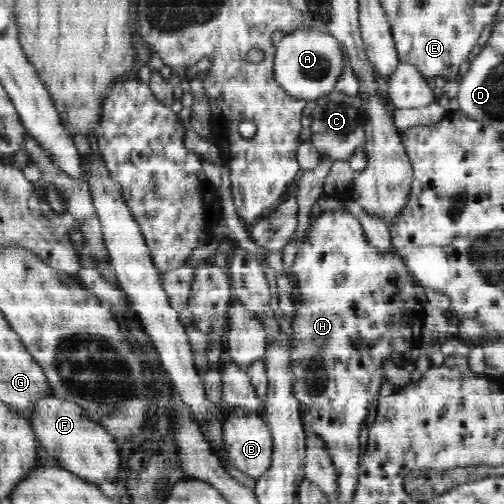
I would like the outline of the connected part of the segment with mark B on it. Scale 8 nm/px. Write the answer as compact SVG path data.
M258 415L232 416L222 425L222 440L229 462L257 479L272 466L273 435Z

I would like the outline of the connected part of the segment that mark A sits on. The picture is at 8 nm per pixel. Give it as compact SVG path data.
M308 27L287 33L276 45L273 60L276 81L290 96L315 100L336 88L337 80L345 74L348 60L343 44L337 37Z

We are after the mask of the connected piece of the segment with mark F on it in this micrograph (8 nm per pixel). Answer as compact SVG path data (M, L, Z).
M50 395L37 403L34 416L28 419L37 435L42 453L52 459L55 466L60 466L95 485L96 482L114 480L118 476L120 456L114 438L102 426L94 424L76 404Z

